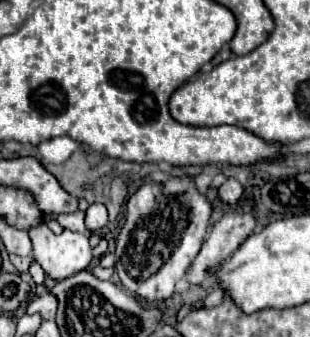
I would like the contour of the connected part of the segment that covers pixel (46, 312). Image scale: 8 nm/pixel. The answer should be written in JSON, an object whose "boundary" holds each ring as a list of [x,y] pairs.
{"boundary":[[[51,292],[31,300],[29,306],[27,306],[27,314],[41,314],[43,320],[55,318],[55,312],[57,312],[57,300],[55,300],[55,296]]]}

